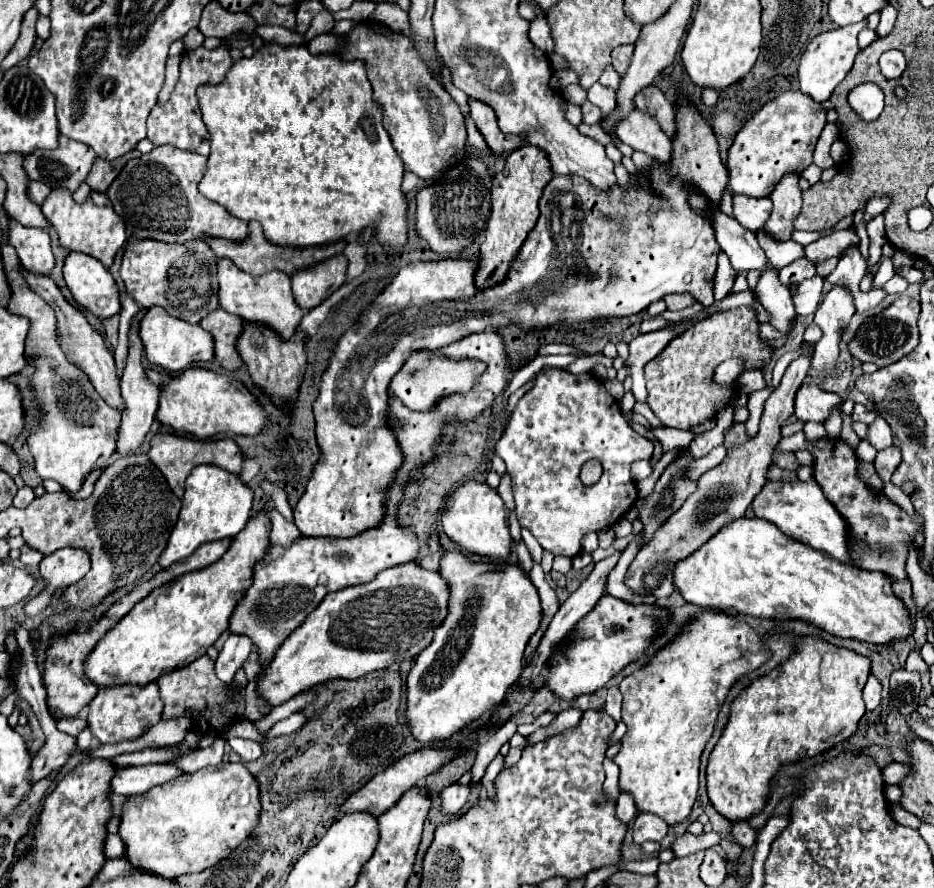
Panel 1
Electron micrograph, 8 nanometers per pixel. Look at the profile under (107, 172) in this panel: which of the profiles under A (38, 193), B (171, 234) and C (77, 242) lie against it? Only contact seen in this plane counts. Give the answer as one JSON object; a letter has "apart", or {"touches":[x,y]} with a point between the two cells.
{"A":"apart","B":{"touches":[120,171]},"C":{"touches":[98,191]}}

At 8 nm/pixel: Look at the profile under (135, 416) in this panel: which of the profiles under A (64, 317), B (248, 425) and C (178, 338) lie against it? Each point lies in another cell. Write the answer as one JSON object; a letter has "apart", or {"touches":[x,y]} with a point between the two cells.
{"A":{"touches":[121,396]},"B":{"touches":[157,402]},"C":{"touches":[140,334]}}

